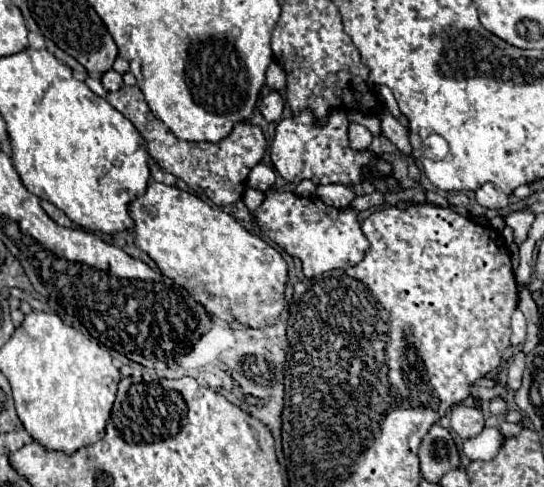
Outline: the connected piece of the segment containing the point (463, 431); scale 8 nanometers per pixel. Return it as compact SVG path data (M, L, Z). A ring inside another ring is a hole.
M458 404L452 408L452 414L450 414L450 422L452 422L452 428L454 432L462 438L462 440L468 440L468 438L474 438L482 432L484 428L484 418L482 418L482 412L474 406L466 406L466 404Z

